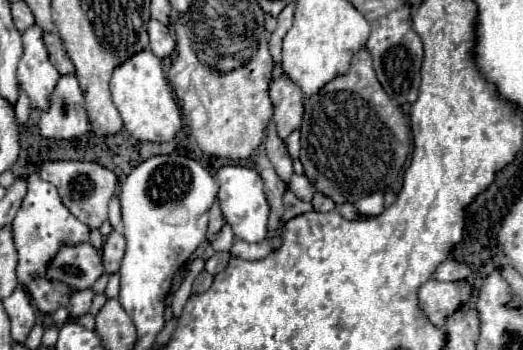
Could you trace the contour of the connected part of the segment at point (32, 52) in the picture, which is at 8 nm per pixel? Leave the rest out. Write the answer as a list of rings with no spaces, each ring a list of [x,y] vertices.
[[[35,24],[23,34],[23,56],[17,66],[17,80],[21,90],[27,92],[31,100],[31,108],[47,110],[49,96],[59,80],[59,72],[51,64],[45,44],[43,44],[43,30]]]

